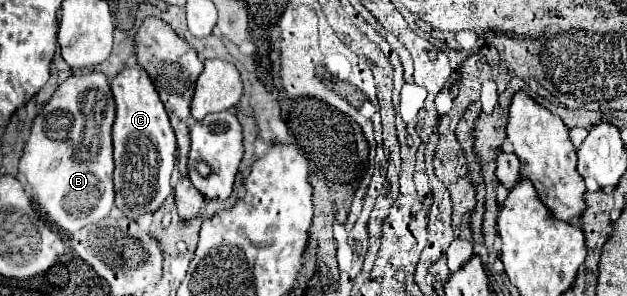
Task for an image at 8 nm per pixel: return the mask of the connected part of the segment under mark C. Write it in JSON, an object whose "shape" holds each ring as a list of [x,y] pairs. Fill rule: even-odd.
{"shape":[[[126,66],[112,82],[110,90],[116,102],[116,120],[112,126],[114,140],[114,188],[116,206],[128,216],[138,218],[146,212],[156,212],[162,202],[172,192],[170,176],[174,170],[176,138],[170,126],[166,108],[146,74],[146,70],[136,66]],[[148,186],[148,188],[144,188]]]}

